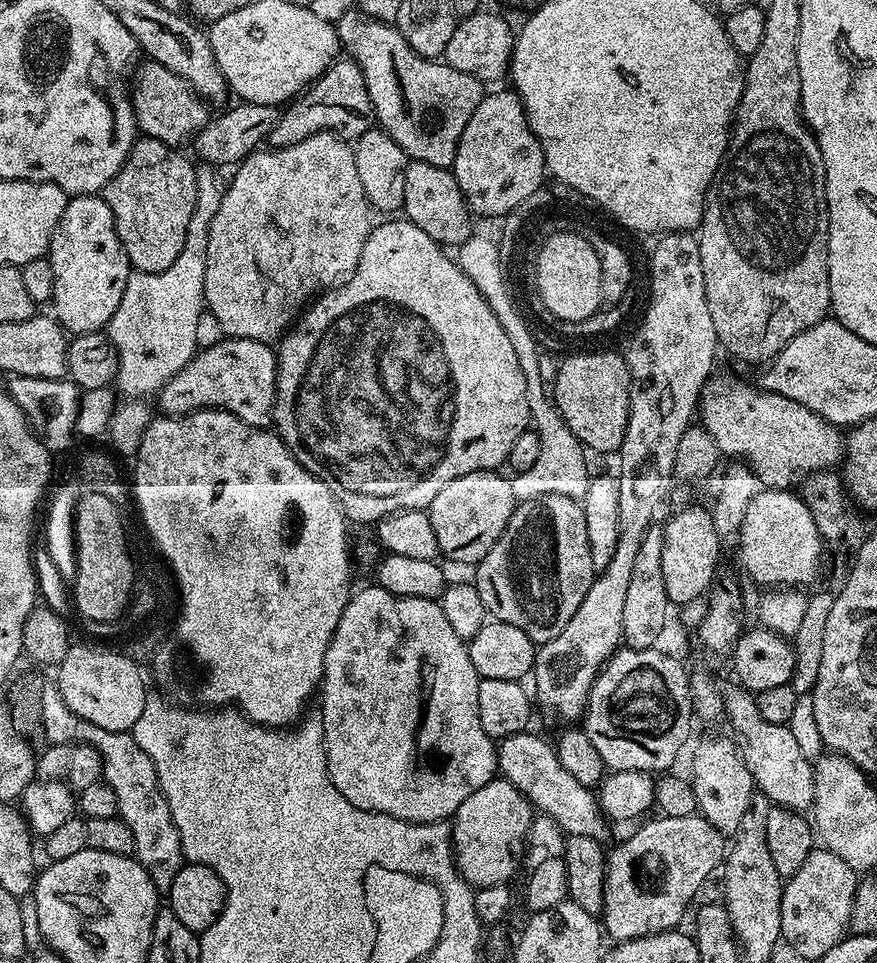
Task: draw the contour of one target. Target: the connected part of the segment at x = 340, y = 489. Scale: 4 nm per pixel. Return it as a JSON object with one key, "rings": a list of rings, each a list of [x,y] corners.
{"rings":[[[388,218],[385,224],[377,223],[369,232],[366,238],[366,246],[362,246],[362,258],[358,258],[358,266],[352,272],[348,273],[343,282],[337,283],[335,286],[319,293],[305,307],[302,315],[295,321],[294,327],[279,341],[278,351],[276,352],[276,402],[272,405],[271,419],[274,421],[274,431],[277,436],[283,440],[292,453],[294,459],[304,467],[310,474],[314,474],[322,482],[326,482],[326,486],[330,486],[330,490],[336,496],[336,501],[342,506],[345,516],[349,521],[360,524],[375,525],[377,522],[384,520],[388,516],[392,516],[396,512],[405,512],[406,510],[427,509],[430,502],[434,502],[437,494],[444,489],[449,482],[454,482],[454,478],[462,478],[462,474],[470,474],[471,472],[486,472],[489,470],[499,469],[505,463],[510,454],[510,446],[514,446],[514,441],[518,438],[518,434],[529,431],[530,417],[528,415],[528,403],[526,402],[526,378],[523,377],[521,366],[518,364],[518,355],[514,354],[514,348],[511,346],[509,338],[506,338],[506,332],[502,328],[502,323],[495,318],[494,310],[487,304],[486,298],[479,292],[478,286],[474,284],[457,264],[457,261],[447,256],[445,249],[426,234],[426,231],[419,229],[414,222],[407,218]]]}

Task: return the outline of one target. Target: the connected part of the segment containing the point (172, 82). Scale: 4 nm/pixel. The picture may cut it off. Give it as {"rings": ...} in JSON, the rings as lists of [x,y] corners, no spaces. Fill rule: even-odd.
{"rings":[[[145,59],[143,63],[135,69],[130,80],[132,109],[136,111],[137,129],[143,135],[158,138],[158,142],[184,146],[187,140],[189,143],[208,125],[209,105],[185,80],[178,78],[174,70],[166,70],[166,66],[156,60]]]}

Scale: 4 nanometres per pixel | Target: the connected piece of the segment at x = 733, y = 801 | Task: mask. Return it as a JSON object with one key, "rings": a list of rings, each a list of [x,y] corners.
{"rings":[[[727,735],[712,736],[709,740],[700,740],[696,749],[692,752],[692,774],[690,774],[691,787],[696,799],[696,807],[699,815],[705,816],[721,834],[731,834],[738,830],[738,822],[742,822],[742,814],[746,812],[746,806],[750,802],[754,791],[752,775],[746,770],[744,759],[736,750],[735,744]]]}

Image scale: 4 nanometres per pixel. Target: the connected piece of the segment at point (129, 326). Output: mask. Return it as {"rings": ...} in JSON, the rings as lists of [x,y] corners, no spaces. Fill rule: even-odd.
{"rings":[[[201,163],[196,170],[198,182],[198,198],[194,206],[194,218],[190,218],[190,230],[186,234],[186,246],[182,246],[182,254],[174,258],[174,266],[161,272],[133,271],[126,282],[126,290],[122,290],[122,302],[118,302],[118,310],[114,310],[114,318],[110,318],[107,326],[108,337],[118,356],[118,370],[116,371],[115,387],[121,393],[133,396],[136,400],[121,399],[112,411],[112,421],[108,423],[107,439],[112,439],[112,444],[128,458],[135,457],[140,449],[142,434],[146,434],[148,425],[154,419],[154,413],[148,409],[148,404],[140,400],[143,396],[155,397],[164,389],[166,382],[192,361],[198,349],[198,318],[206,311],[204,303],[204,271],[206,270],[206,246],[208,245],[208,224],[218,214],[218,206],[222,206],[222,198],[226,187],[226,176],[223,176],[219,167]]]}

